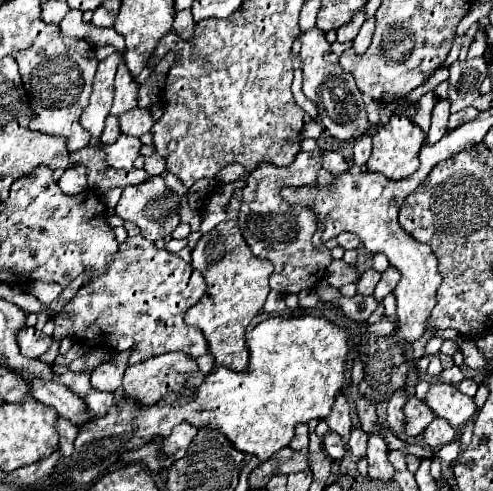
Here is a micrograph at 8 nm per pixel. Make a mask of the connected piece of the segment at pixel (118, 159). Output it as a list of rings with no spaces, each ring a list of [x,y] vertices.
[[[121,135],[113,145],[105,147],[107,153],[107,165],[115,169],[133,169],[135,159],[139,157],[143,143],[137,137]]]

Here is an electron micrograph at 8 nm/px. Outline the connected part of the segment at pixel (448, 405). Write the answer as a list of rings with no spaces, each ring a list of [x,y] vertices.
[[[435,383],[425,397],[425,403],[433,409],[437,417],[443,417],[451,423],[453,429],[463,429],[469,417],[477,411],[473,397],[461,393],[455,385]]]

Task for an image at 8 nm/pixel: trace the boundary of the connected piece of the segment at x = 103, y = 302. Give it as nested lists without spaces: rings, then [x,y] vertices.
[[[141,235],[127,237],[113,257],[105,275],[83,285],[73,301],[53,317],[53,341],[79,339],[93,349],[129,351],[129,365],[181,351],[191,359],[207,353],[205,337],[199,329],[185,325],[185,311],[207,291],[205,279],[187,261],[167,249],[157,249]]]

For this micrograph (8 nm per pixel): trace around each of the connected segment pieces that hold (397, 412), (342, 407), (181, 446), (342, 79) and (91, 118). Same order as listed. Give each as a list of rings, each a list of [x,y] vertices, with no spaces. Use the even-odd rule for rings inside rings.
[[[395,393],[387,405],[387,423],[389,423],[389,429],[405,439],[405,431],[403,431],[403,423],[405,423],[405,415],[403,415],[403,405],[405,405],[405,393]]]
[[[339,393],[335,397],[335,405],[333,405],[333,411],[329,413],[329,417],[325,417],[327,425],[331,431],[339,433],[345,441],[345,449],[349,449],[349,429],[351,429],[351,417],[349,417],[349,403],[345,399],[343,393]]]
[[[183,421],[181,425],[177,425],[173,429],[173,433],[169,437],[165,437],[163,443],[163,451],[165,453],[177,453],[177,459],[185,455],[187,445],[191,443],[191,439],[197,435],[197,429],[193,425],[189,425],[187,421]]]
[[[313,27],[311,31],[301,35],[301,69],[303,69],[303,93],[309,101],[315,103],[319,115],[317,123],[335,139],[339,141],[349,141],[365,135],[371,127],[365,105],[363,105],[363,95],[355,85],[355,79],[345,73],[339,65],[339,57],[331,51],[331,45],[327,43],[325,35],[321,29]]]
[[[115,51],[107,59],[99,61],[91,99],[81,115],[81,125],[91,133],[91,145],[95,145],[99,141],[99,135],[105,127],[105,117],[109,115],[111,101],[113,101],[113,79],[115,79],[121,57],[123,57],[123,53]]]

